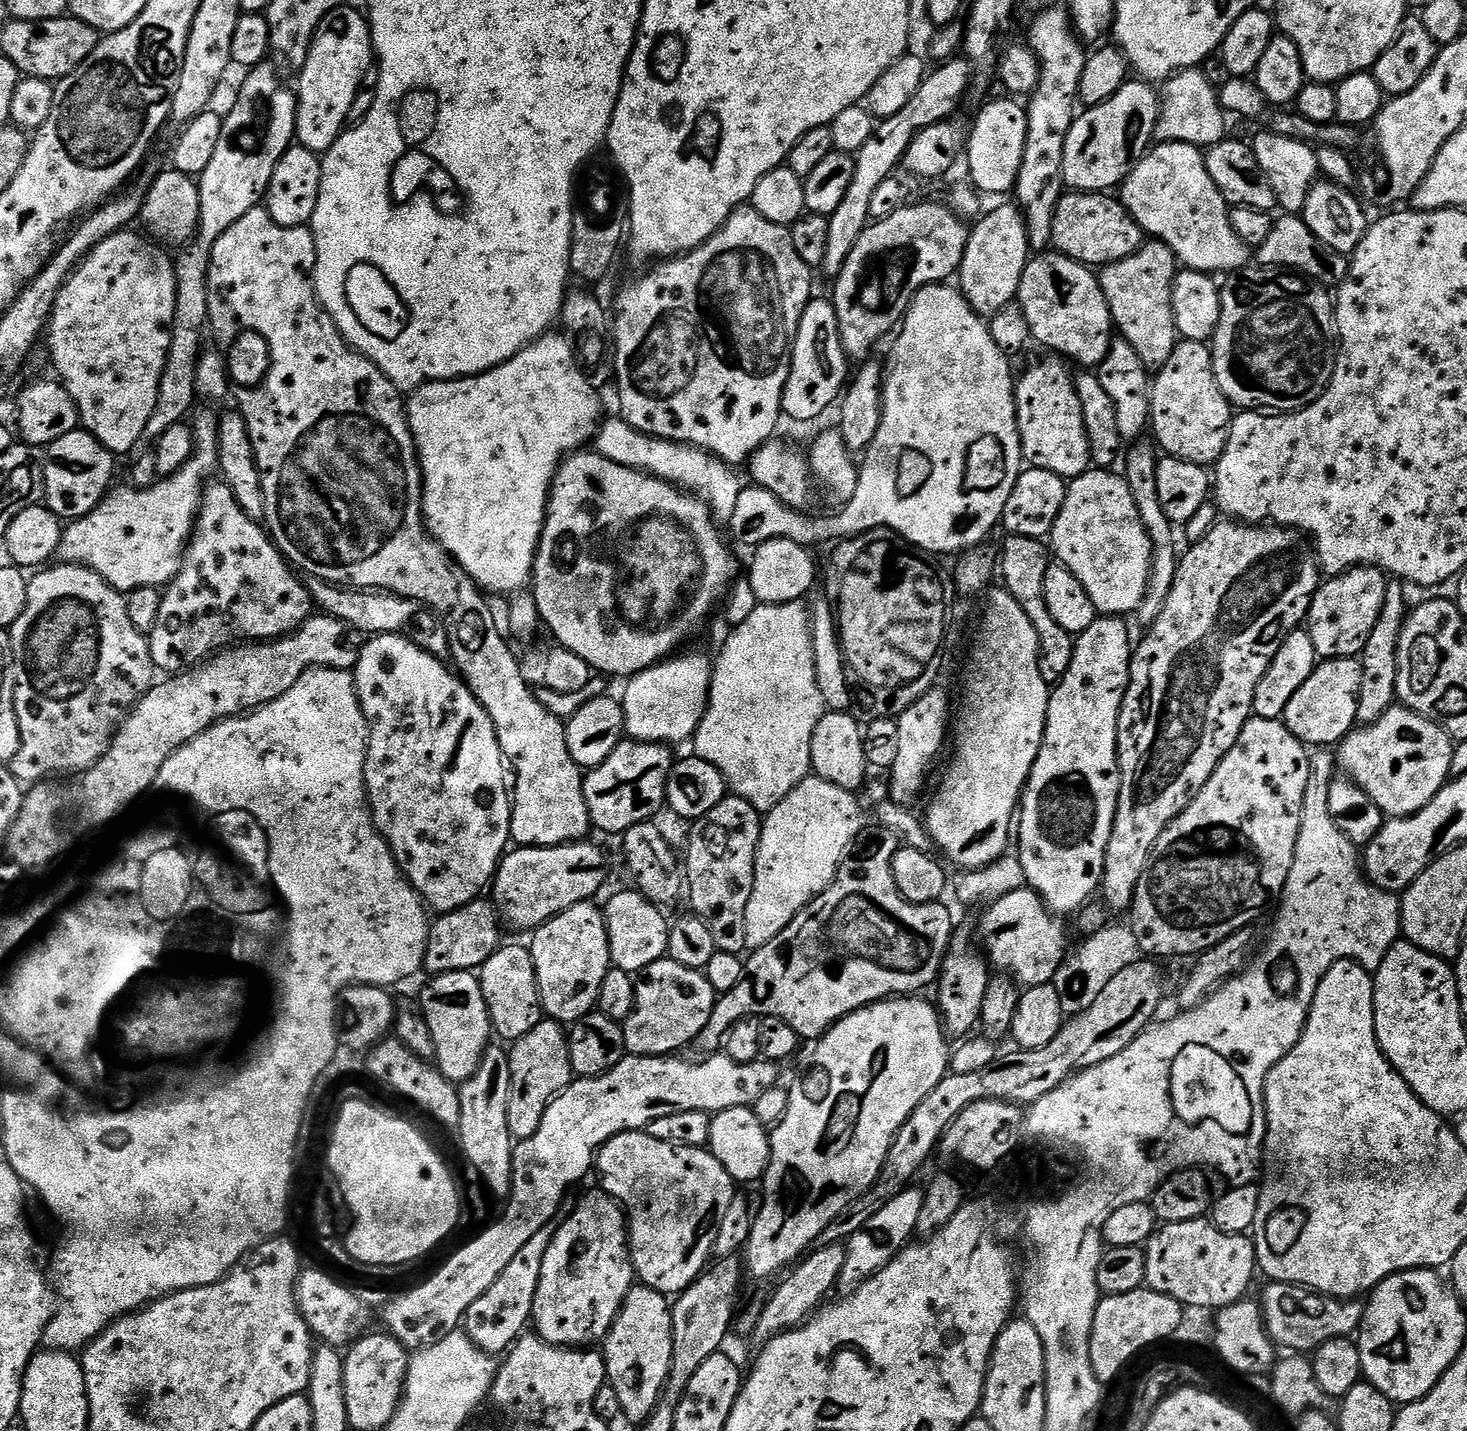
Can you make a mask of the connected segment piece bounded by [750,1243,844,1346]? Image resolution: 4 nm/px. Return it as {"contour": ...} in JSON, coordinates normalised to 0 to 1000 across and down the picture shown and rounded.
{"contour":[[[560,869],[556,874],[551,874],[531,895],[532,897],[527,901],[526,906],[524,908],[524,912],[522,911],[520,912],[518,920],[515,925],[515,928],[511,932],[512,936],[515,936],[517,938],[516,940],[520,941],[524,936],[527,936],[528,934],[532,934],[534,931],[538,931],[540,928],[544,928],[546,925],[549,925],[551,920],[554,919],[556,915],[560,913],[565,908],[564,902],[566,900],[569,901],[572,898],[573,888],[575,884],[575,869]]]}

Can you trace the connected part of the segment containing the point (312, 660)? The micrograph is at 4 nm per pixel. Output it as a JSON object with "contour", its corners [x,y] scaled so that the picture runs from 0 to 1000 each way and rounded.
{"contour":[[[213,429],[205,439],[192,447],[153,452],[141,461],[104,477],[103,482],[85,500],[74,523],[55,542],[57,542],[55,545],[55,572],[63,576],[75,575],[106,549],[108,538],[110,538],[116,527],[147,504],[166,500],[192,488],[213,467],[242,468],[246,452],[246,442],[238,436],[227,430]]]}

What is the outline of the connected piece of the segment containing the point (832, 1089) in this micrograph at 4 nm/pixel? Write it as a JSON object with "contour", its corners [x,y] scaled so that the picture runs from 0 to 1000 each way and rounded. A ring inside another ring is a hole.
{"contour":[[[630,697],[599,699],[570,713],[556,727],[554,744],[545,758],[538,762],[536,778],[525,791],[526,809],[519,823],[521,836],[518,844],[517,841],[515,845],[511,865],[506,873],[506,885],[514,894],[531,892],[561,864],[562,860],[581,841],[581,832],[588,831],[599,823],[609,797],[623,776],[644,757],[648,749],[648,727],[639,702],[627,698]]]}

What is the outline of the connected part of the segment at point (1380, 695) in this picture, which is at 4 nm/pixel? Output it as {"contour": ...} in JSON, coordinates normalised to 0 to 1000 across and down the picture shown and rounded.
{"contour":[[[949,404],[946,406],[945,421],[942,421],[942,429],[939,429],[939,435],[937,435],[937,440],[934,440],[934,446],[926,461],[928,468],[928,479],[926,479],[925,507],[936,506],[945,499],[952,491],[952,474],[953,474],[953,457],[954,456],[954,444],[961,427],[958,409]]]}

